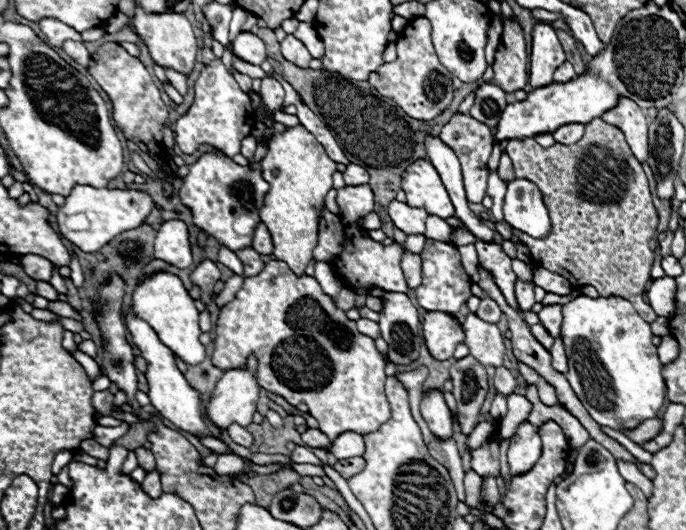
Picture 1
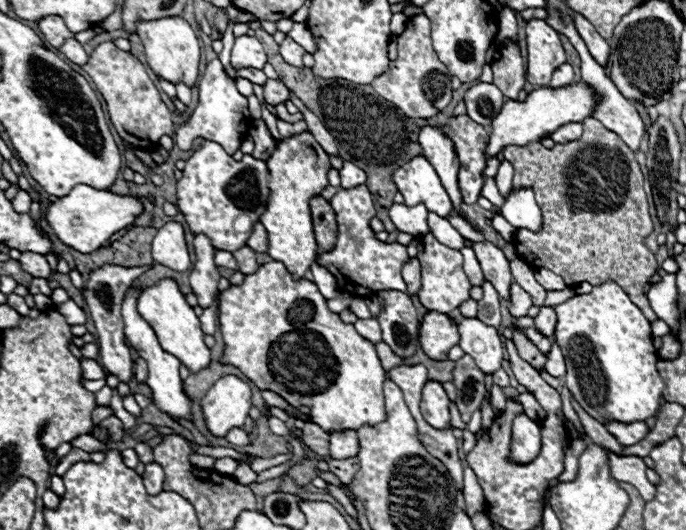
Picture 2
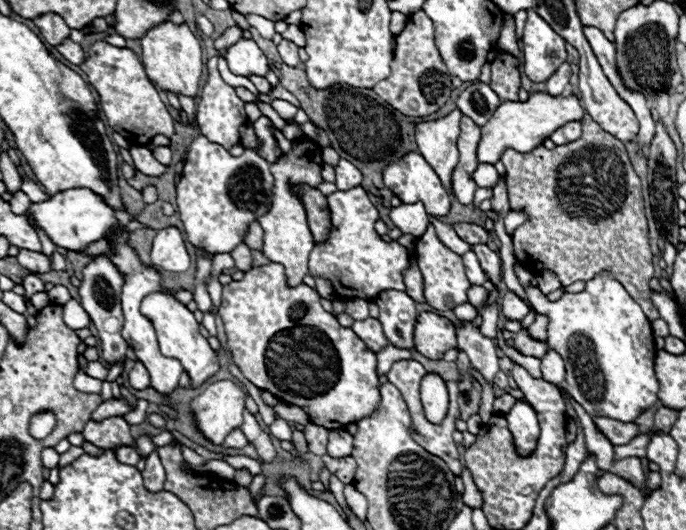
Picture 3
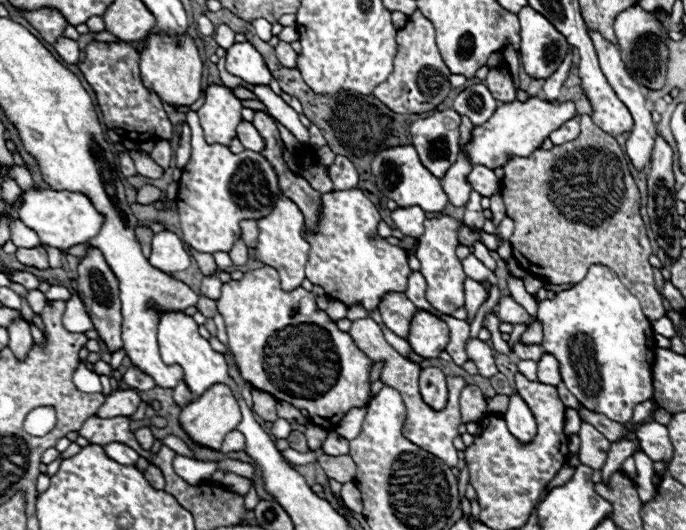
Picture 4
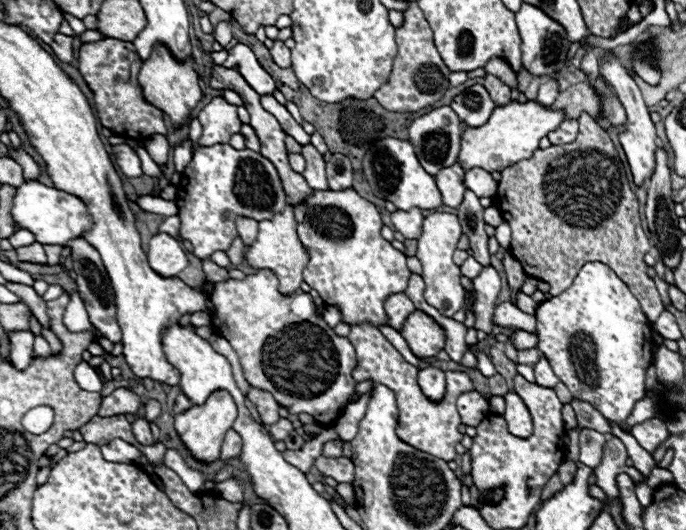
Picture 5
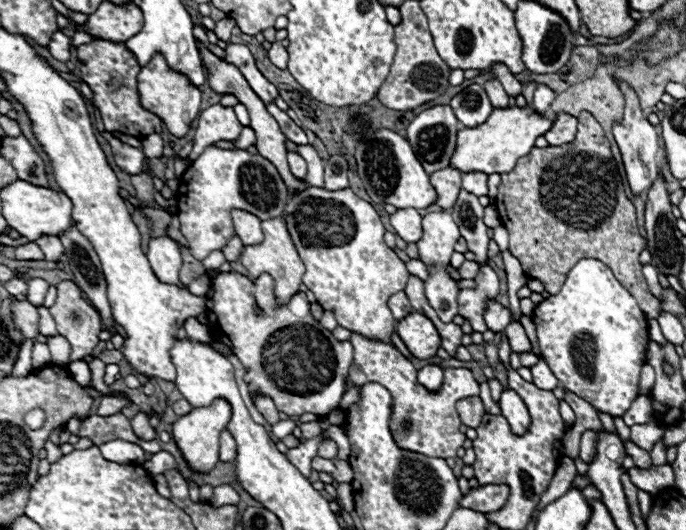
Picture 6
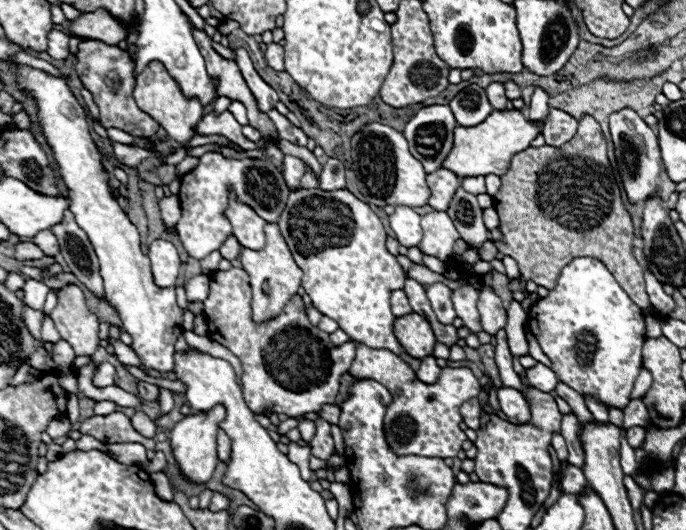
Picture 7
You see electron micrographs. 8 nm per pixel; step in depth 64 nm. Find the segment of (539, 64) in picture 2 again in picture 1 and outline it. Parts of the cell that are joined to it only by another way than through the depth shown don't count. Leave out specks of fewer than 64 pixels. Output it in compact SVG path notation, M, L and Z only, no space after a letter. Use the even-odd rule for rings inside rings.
M536 24L532 32L532 52L530 52L530 86L542 88L554 82L554 72L566 54L558 42L552 26Z

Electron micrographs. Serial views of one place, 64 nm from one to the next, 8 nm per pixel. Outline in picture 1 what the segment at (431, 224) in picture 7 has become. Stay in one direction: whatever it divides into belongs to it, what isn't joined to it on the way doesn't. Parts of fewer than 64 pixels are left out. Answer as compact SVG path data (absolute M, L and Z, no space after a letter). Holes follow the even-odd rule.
M426 240L424 250L420 252L422 262L426 266L432 266L432 270L424 270L422 274L422 284L416 288L416 300L422 308L426 308L428 312L446 312L446 314L456 314L460 312L460 308L466 304L466 300L472 296L470 292L470 276L466 274L462 262L460 262L460 254L456 246L450 246L446 242L438 242L438 240Z

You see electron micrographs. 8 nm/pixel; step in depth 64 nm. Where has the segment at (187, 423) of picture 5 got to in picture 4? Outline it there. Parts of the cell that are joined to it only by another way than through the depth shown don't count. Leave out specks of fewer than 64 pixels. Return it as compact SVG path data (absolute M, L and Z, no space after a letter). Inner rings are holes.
M214 384L214 386L210 386L198 400L190 402L180 412L180 424L188 432L188 436L194 442L204 444L206 448L212 448L212 450L220 450L226 432L236 430L236 426L240 424L240 420L242 420L242 414L240 414L238 400L236 400L234 392L226 384Z

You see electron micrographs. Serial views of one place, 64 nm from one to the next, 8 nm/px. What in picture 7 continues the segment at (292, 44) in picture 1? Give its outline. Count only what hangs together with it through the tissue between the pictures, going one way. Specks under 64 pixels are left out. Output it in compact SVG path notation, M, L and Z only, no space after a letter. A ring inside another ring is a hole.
M276 42L268 44L264 54L266 54L268 66L272 66L274 70L284 70L284 46L282 44L276 44Z

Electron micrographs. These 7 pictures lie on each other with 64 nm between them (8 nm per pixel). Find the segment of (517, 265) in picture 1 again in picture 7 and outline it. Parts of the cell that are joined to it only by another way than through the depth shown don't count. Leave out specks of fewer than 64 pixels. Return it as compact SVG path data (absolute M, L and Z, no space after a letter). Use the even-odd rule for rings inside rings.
M580 256L580 258L574 258L562 272L560 272L560 278L558 278L558 284L556 284L556 290L552 290L546 298L540 298L538 302L534 302L534 306L530 308L528 312L528 328L532 330L532 334L538 338L538 344L542 348L542 352L550 358L552 362L552 370L558 374L558 380L568 384L572 390L576 390L578 394L582 396L592 396L596 398L598 402L602 402L606 408L626 408L628 402L630 402L630 392L634 388L634 382L636 382L636 376L642 368L642 346L644 346L644 340L646 340L646 324L644 324L644 312L630 300L630 296L620 288L620 284L616 282L616 278L610 274L610 270L596 258L586 258L586 256Z

